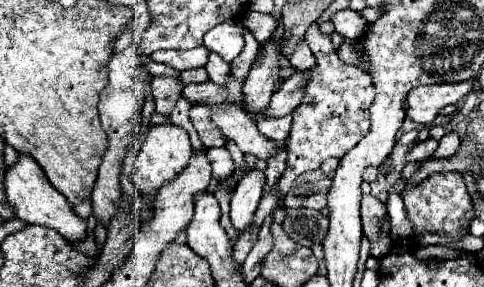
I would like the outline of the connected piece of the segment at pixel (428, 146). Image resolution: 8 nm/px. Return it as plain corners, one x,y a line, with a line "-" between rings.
426,138
426,140
418,142
418,144
410,150
408,160
410,160
410,162
422,162
422,160
430,158
436,148
438,148
438,140
436,140
436,138

